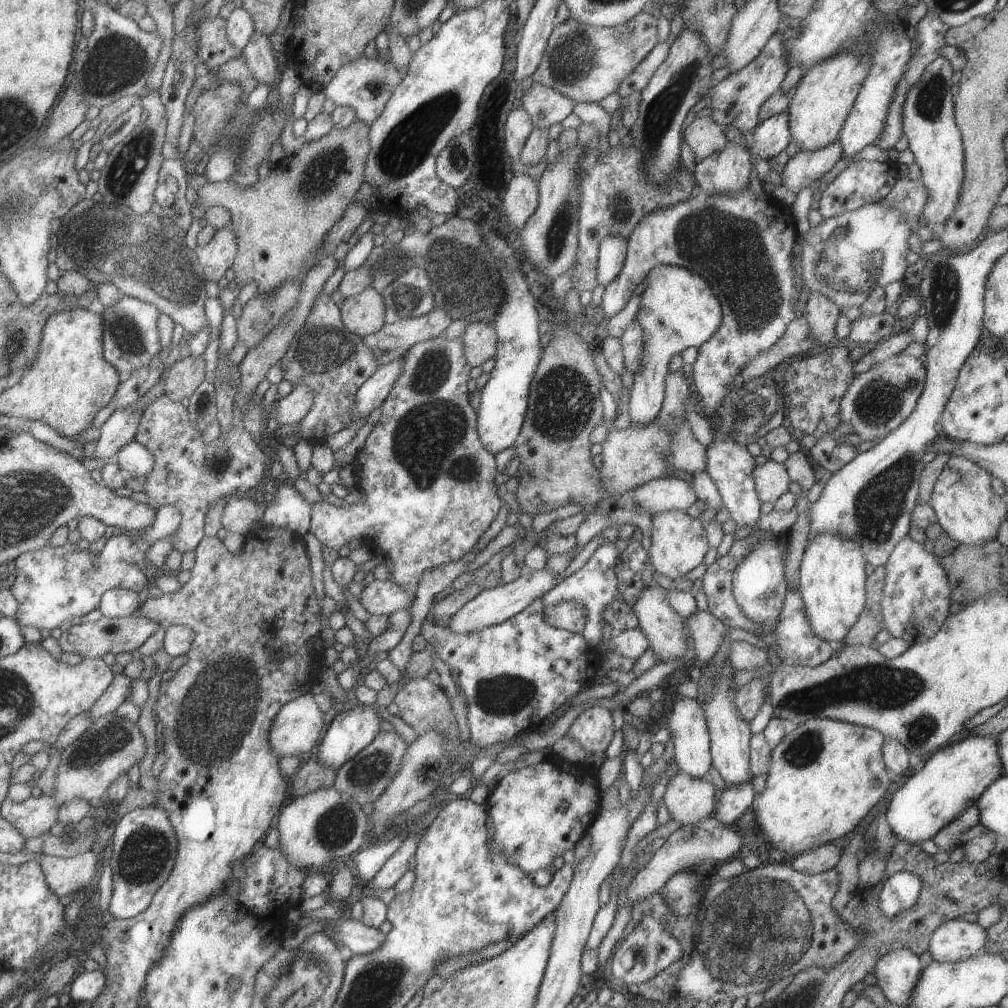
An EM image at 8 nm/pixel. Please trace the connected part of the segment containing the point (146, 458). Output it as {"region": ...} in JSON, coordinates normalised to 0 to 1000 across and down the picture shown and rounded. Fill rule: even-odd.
{"region":[[[134,437],[120,442],[120,445],[114,448],[112,457],[124,471],[130,471],[137,476],[141,476],[142,472],[146,472],[152,464],[152,454],[150,454],[148,446]]]}

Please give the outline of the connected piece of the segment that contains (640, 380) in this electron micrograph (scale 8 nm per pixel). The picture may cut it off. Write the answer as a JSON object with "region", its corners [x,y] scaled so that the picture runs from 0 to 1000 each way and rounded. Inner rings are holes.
{"region":[[[648,264],[640,274],[640,286],[634,294],[634,308],[630,312],[638,327],[638,357],[636,367],[628,373],[624,388],[624,423],[640,423],[648,419],[659,395],[659,378],[664,356],[683,344],[697,343],[715,321],[715,302],[697,276],[676,264]]]}

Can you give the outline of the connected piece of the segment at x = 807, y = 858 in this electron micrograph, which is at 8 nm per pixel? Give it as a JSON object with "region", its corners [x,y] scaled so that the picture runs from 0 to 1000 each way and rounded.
{"region":[[[821,836],[801,846],[785,849],[784,861],[799,867],[814,866],[826,862],[833,850],[832,841]]]}

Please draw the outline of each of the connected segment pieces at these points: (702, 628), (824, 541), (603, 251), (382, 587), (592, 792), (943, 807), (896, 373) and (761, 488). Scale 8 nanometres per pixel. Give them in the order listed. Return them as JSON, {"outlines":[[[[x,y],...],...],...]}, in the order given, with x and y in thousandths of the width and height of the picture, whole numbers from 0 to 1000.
{"outlines":[[[[702,606],[689,609],[679,614],[680,621],[683,623],[684,631],[689,636],[690,654],[701,660],[706,651],[711,647],[713,639],[717,637],[719,620],[711,613],[708,613]]],[[[811,530],[805,534],[805,538],[800,538],[793,560],[793,591],[809,633],[818,635],[825,642],[835,639],[857,605],[858,560],[852,542],[846,536],[834,534],[832,530]]],[[[600,234],[594,242],[593,260],[591,265],[592,283],[602,284],[616,268],[621,256],[621,241],[617,234]]],[[[371,574],[368,579],[358,585],[355,597],[368,610],[385,611],[394,606],[403,606],[408,603],[412,589],[400,585],[398,581],[384,575]]],[[[544,750],[534,758],[499,768],[485,784],[481,802],[484,812],[489,814],[487,834],[494,838],[493,842],[501,849],[501,853],[511,855],[519,867],[528,870],[537,861],[547,862],[549,851],[557,849],[562,843],[568,843],[594,806],[595,788],[591,766],[591,760],[563,755],[558,757]]],[[[956,727],[932,742],[894,782],[888,782],[889,786],[878,806],[880,817],[890,834],[895,836],[912,836],[917,832],[925,832],[962,799],[967,799],[975,784],[994,768],[988,730]]],[[[894,350],[882,353],[845,376],[838,392],[832,397],[832,417],[844,423],[846,431],[858,438],[881,433],[908,407],[918,377],[918,365],[914,357]]],[[[761,455],[757,460],[749,460],[745,466],[749,487],[754,499],[767,499],[781,488],[784,475],[776,459]]]]}

